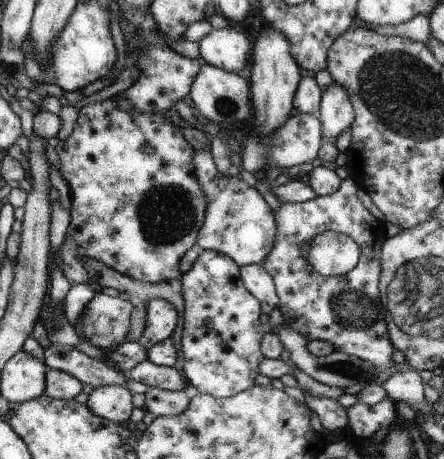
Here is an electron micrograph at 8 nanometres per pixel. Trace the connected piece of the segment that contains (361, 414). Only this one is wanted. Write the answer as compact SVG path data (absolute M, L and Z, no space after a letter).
M389 397L373 406L358 402L348 409L348 426L354 438L368 440L379 429L391 429L397 416L396 403Z

